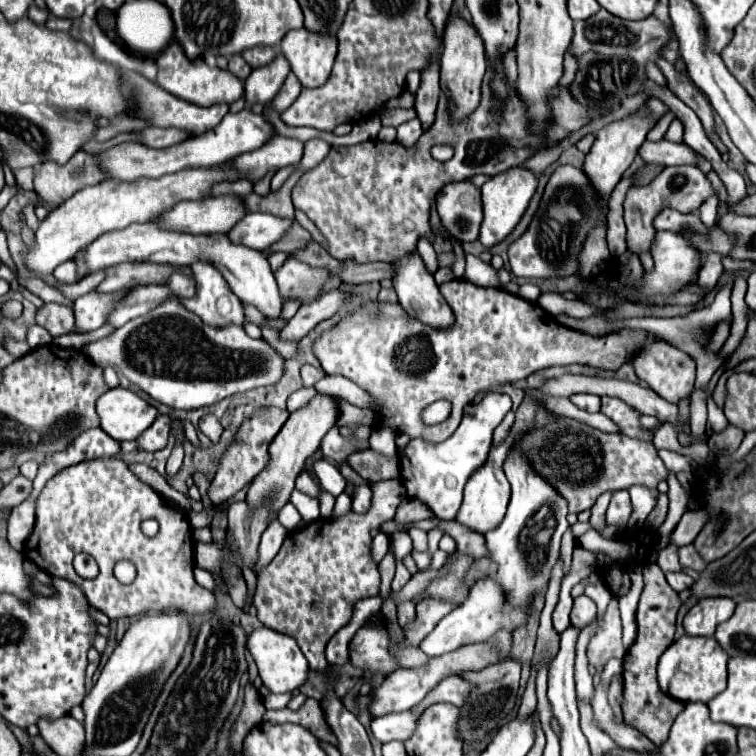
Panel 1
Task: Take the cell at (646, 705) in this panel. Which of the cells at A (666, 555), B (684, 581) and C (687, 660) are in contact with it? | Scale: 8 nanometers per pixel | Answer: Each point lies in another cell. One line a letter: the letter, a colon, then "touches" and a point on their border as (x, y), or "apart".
A: touches (659, 566)
B: touches (668, 583)
C: touches (658, 681)

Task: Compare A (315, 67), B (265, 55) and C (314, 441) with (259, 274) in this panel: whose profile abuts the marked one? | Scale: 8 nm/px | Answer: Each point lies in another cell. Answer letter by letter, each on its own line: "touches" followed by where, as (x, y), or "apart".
A: apart
B: apart
C: apart

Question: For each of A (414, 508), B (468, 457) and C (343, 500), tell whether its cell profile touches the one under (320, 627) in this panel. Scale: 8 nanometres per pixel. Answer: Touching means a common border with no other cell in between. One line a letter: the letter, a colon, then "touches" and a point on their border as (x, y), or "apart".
A: touches (398, 507)
B: touches (404, 486)
C: touches (341, 516)

